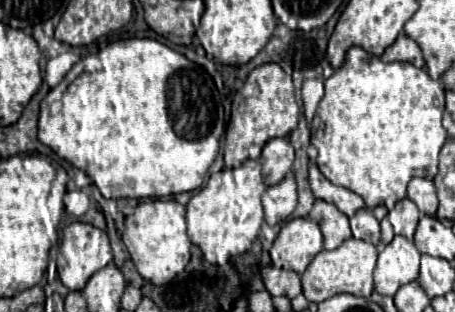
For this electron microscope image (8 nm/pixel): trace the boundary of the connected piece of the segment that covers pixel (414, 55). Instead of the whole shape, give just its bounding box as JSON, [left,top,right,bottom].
[381,35,425,67]

